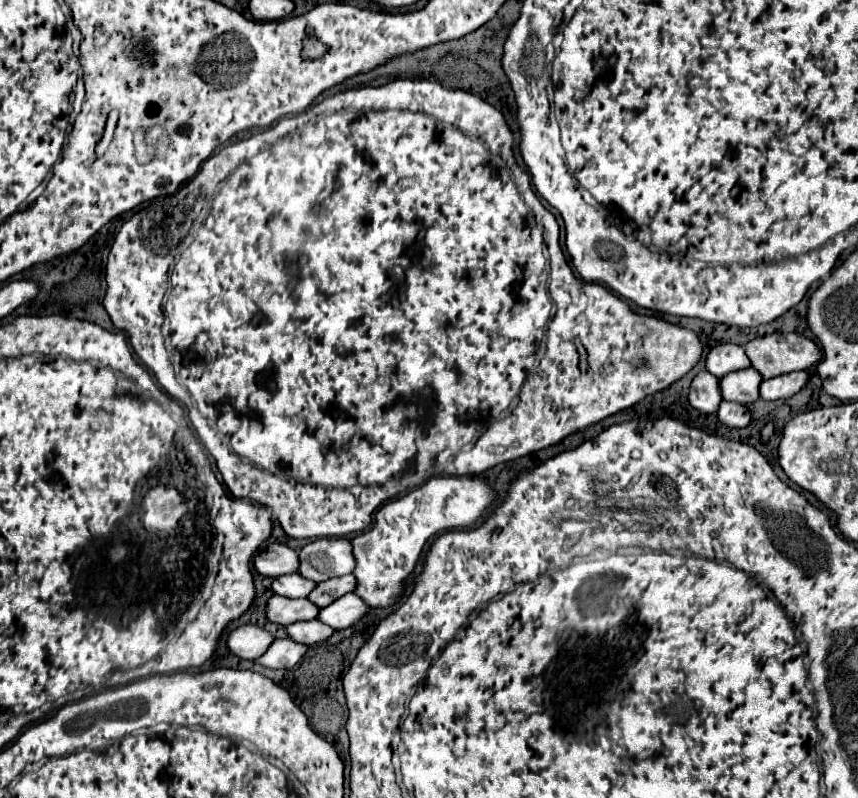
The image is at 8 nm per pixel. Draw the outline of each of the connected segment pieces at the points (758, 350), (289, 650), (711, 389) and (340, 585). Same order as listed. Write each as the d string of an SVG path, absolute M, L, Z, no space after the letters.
M799 333L757 337L745 345L745 353L751 359L751 367L755 367L763 379L809 369L821 359L817 345Z
M289 637L275 639L271 643L271 647L265 651L265 655L255 659L255 663L263 665L263 667L269 667L269 669L291 669L299 663L299 659L303 657L305 651L307 651L305 645L295 643Z
M709 371L697 373L689 387L689 403L703 413L715 413L721 401L719 379Z
M343 575L343 577L333 577L327 581L317 583L317 587L309 593L309 601L315 603L317 607L325 607L333 603L335 599L343 597L345 593L355 589L355 577L353 575Z

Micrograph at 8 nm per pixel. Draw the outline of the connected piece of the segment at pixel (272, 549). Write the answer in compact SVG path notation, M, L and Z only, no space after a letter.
M271 543L267 549L255 555L253 565L255 571L263 577L279 577L285 573L295 573L299 567L299 557L287 545Z

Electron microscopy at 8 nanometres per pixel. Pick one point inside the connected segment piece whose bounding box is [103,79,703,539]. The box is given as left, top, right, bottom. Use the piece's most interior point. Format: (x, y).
(354, 350)

